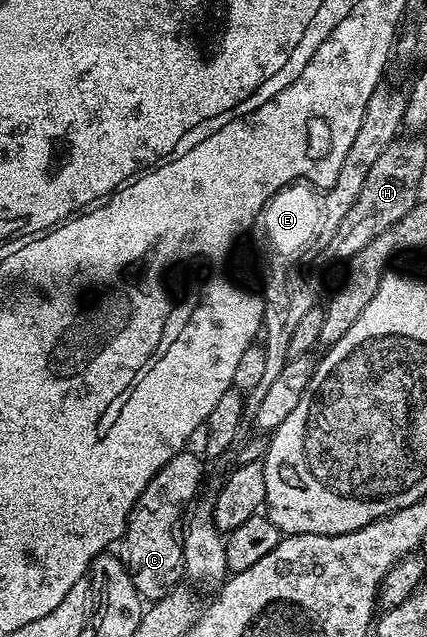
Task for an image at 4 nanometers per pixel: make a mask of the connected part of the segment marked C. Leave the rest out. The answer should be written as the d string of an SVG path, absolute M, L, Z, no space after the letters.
M190 452L177 453L168 459L168 463L164 463L164 467L160 467L160 471L156 471L156 475L152 475L148 487L144 487L140 499L136 499L128 515L126 532L122 534L120 556L126 562L126 570L130 572L136 591L146 603L153 603L168 595L184 577L184 522L202 485L202 461Z

